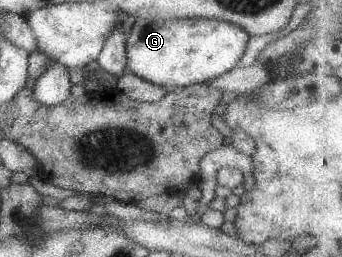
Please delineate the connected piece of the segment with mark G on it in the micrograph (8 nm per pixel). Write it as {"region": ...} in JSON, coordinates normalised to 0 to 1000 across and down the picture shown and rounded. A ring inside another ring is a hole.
{"region":[[[406,70],[368,105],[374,276],[424,319],[520,354],[608,319],[681,272],[722,187],[731,132],[708,101],[632,70],[444,78]]]}

